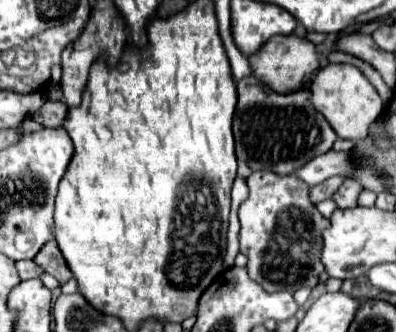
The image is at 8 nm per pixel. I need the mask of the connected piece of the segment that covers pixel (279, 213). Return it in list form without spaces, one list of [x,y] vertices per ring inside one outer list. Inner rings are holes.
[[[253,171],[247,177],[249,195],[239,207],[239,241],[241,253],[249,257],[249,275],[257,279],[265,287],[265,291],[291,291],[295,293],[299,287],[315,287],[319,283],[319,275],[323,273],[319,255],[321,255],[321,231],[329,225],[329,221],[315,209],[309,199],[309,185],[295,175],[277,175],[273,171]]]

